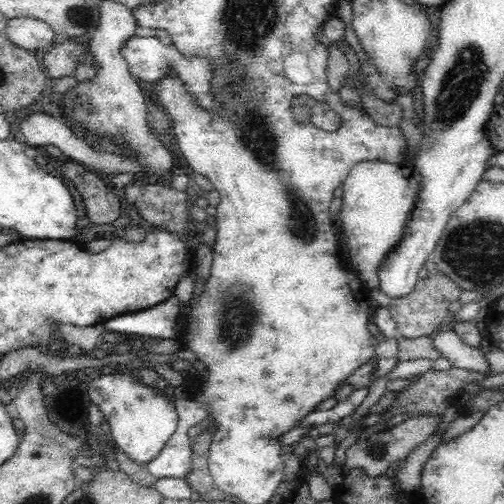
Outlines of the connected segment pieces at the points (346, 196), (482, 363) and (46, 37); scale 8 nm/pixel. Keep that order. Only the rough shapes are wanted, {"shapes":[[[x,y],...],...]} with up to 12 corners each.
{"shapes":[[[364,161],[340,188],[349,262],[366,288],[400,242],[419,182]],[[453,330],[432,344],[452,367],[489,373],[485,354]],[[35,18],[9,19],[6,36],[38,54],[56,39],[50,25]]]}

